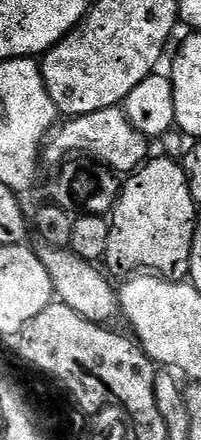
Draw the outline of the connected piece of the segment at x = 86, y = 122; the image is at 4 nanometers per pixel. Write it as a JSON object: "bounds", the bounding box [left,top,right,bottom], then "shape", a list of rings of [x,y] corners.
{"bounds":[42,107,149,174],"shape":[[[123,107],[98,110],[94,114],[86,114],[85,116],[73,116],[65,119],[63,123],[51,133],[50,139],[45,143],[42,149],[43,163],[60,166],[66,160],[64,152],[74,152],[70,154],[91,158],[116,174],[122,174],[122,172],[124,172],[123,174],[131,174],[149,159],[149,137],[141,134],[130,123],[127,111]]]}

